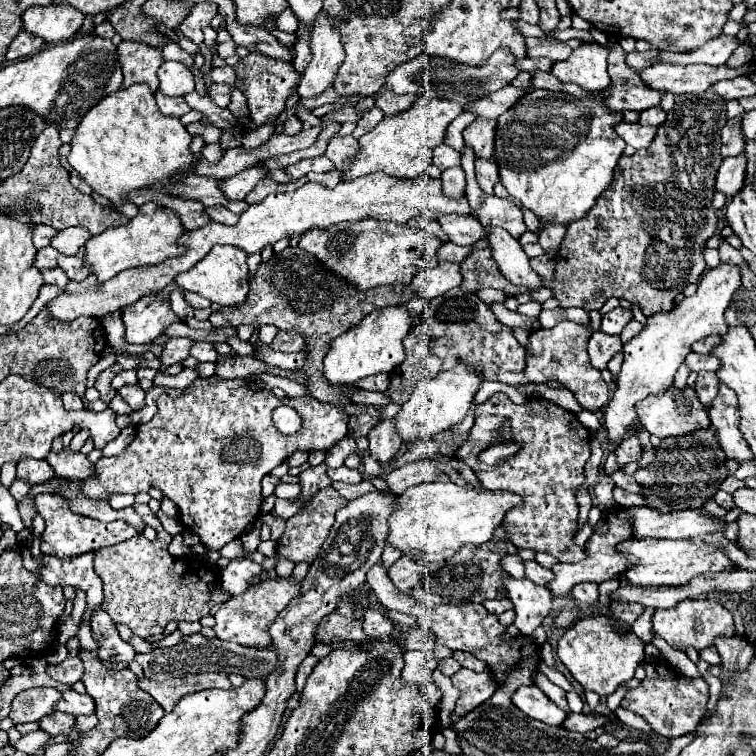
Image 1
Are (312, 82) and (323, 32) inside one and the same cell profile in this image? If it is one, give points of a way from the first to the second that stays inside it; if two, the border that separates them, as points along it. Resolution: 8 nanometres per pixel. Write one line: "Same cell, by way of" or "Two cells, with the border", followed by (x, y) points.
Same cell, by way of (326, 57)

